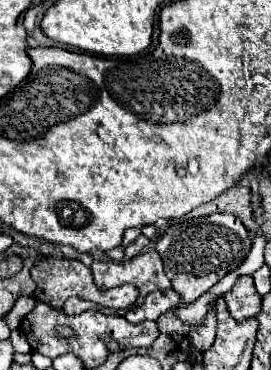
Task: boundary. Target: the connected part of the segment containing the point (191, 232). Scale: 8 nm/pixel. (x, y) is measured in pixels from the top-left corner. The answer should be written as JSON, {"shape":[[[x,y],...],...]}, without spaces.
{"shape":[[[212,213],[212,215],[206,215],[206,217],[186,219],[186,221],[174,223],[156,241],[156,251],[160,253],[160,257],[164,261],[164,271],[166,271],[168,279],[172,281],[172,289],[180,295],[180,299],[184,303],[194,303],[200,295],[204,295],[210,287],[214,287],[224,275],[234,271],[236,267],[240,267],[242,261],[246,259],[250,247],[252,247],[250,231],[232,213]]]}

